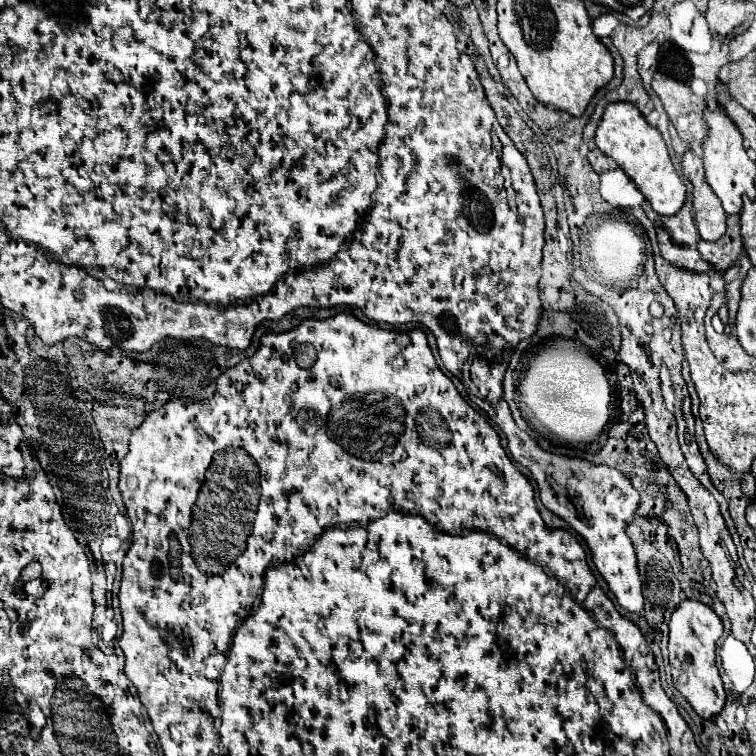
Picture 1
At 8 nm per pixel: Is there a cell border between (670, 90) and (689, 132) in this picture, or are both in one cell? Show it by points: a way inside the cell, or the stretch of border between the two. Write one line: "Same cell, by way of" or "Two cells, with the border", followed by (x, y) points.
Same cell, by way of (698, 116)

